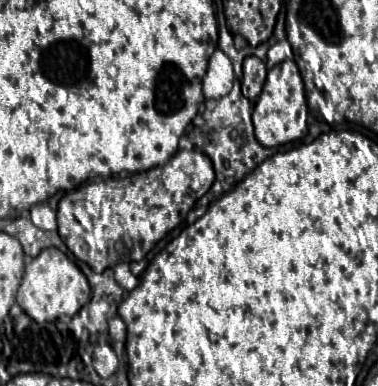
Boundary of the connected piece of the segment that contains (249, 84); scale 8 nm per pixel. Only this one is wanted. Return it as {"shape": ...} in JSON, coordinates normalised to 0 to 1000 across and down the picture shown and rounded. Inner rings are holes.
{"shape":[[[683,148],[646,153],[646,205],[640,205],[640,246],[661,262],[677,262],[704,210],[704,168]]]}

